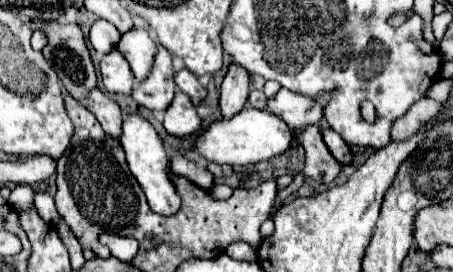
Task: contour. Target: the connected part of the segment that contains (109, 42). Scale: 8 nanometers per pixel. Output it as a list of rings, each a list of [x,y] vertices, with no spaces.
[[[98,19],[90,29],[90,43],[102,55],[114,51],[116,41],[120,41],[120,37],[122,37],[122,33],[112,23],[108,23],[104,19]]]

